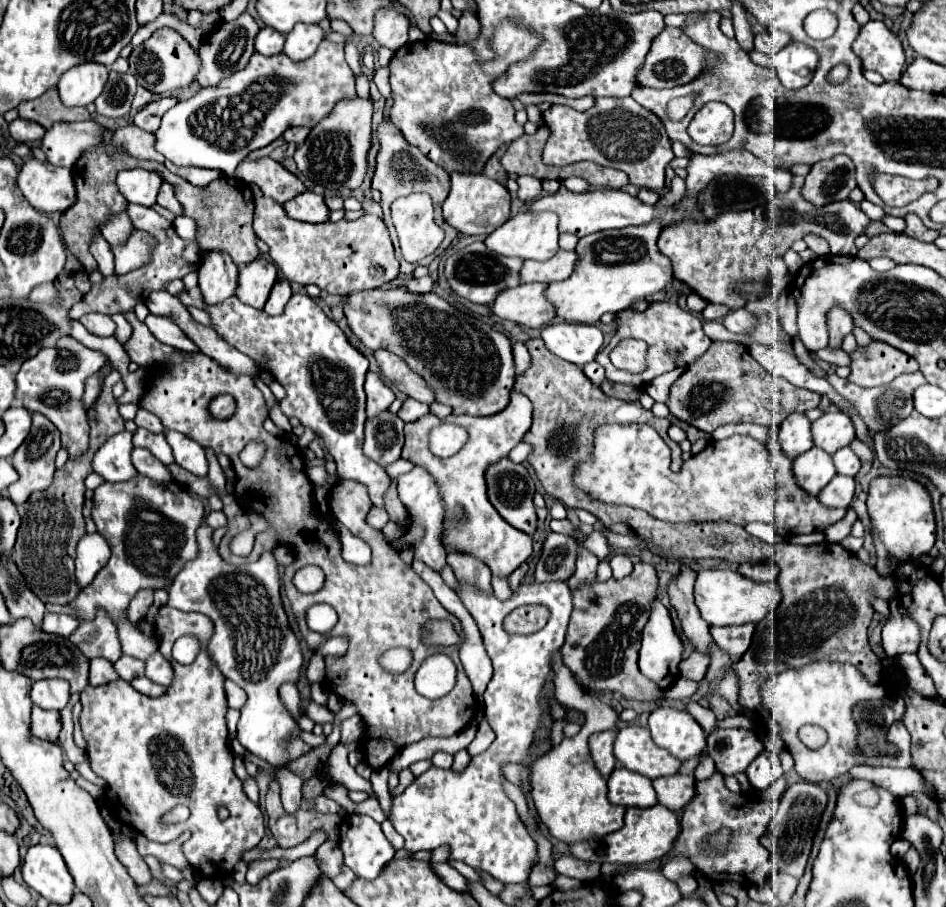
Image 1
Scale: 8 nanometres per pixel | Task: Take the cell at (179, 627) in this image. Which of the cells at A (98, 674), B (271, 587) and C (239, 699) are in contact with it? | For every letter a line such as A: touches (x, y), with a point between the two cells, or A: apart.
A: touches (103, 684)
B: touches (211, 634)
C: touches (225, 693)

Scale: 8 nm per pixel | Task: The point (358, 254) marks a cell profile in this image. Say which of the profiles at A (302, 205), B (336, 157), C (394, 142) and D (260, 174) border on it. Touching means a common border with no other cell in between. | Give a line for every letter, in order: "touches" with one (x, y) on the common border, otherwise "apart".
A: touches (301, 220)
B: apart
C: touches (391, 242)
D: touches (274, 200)

